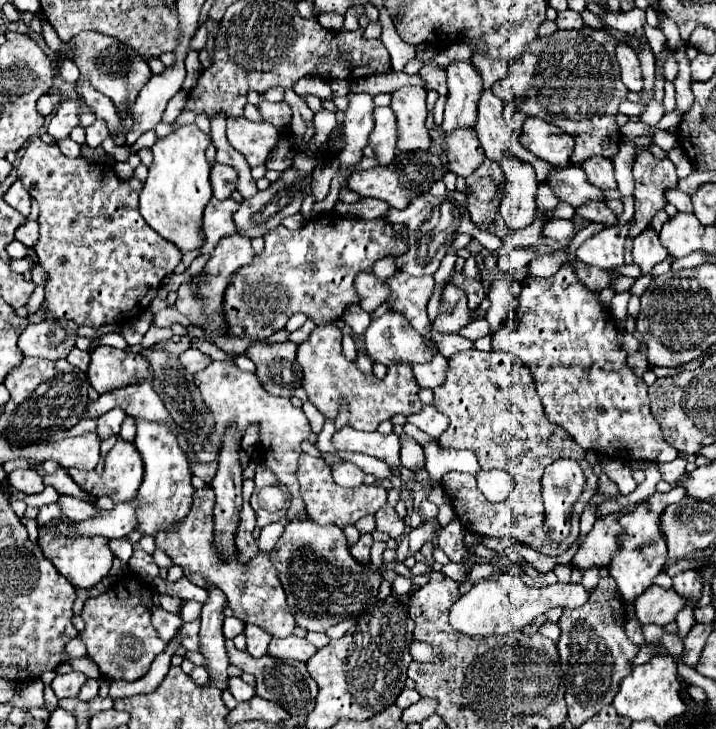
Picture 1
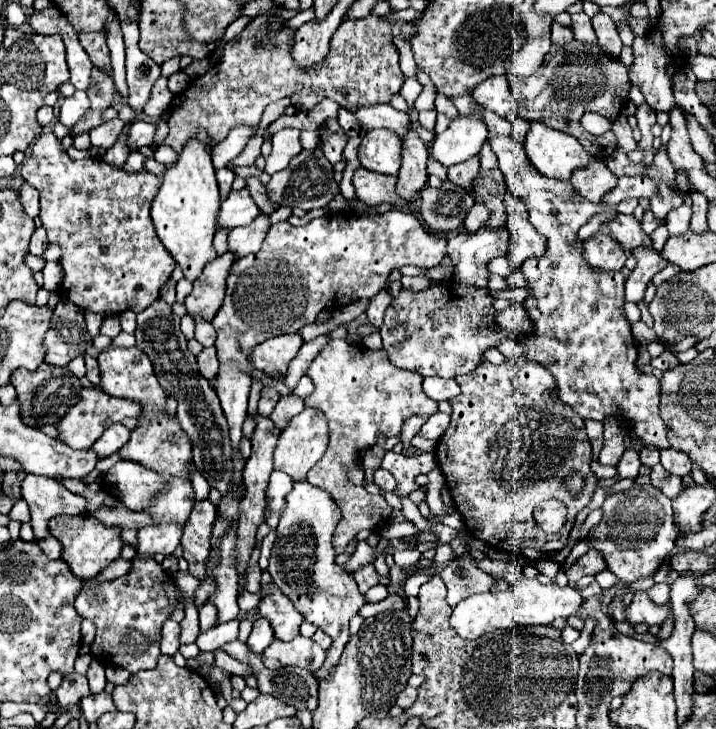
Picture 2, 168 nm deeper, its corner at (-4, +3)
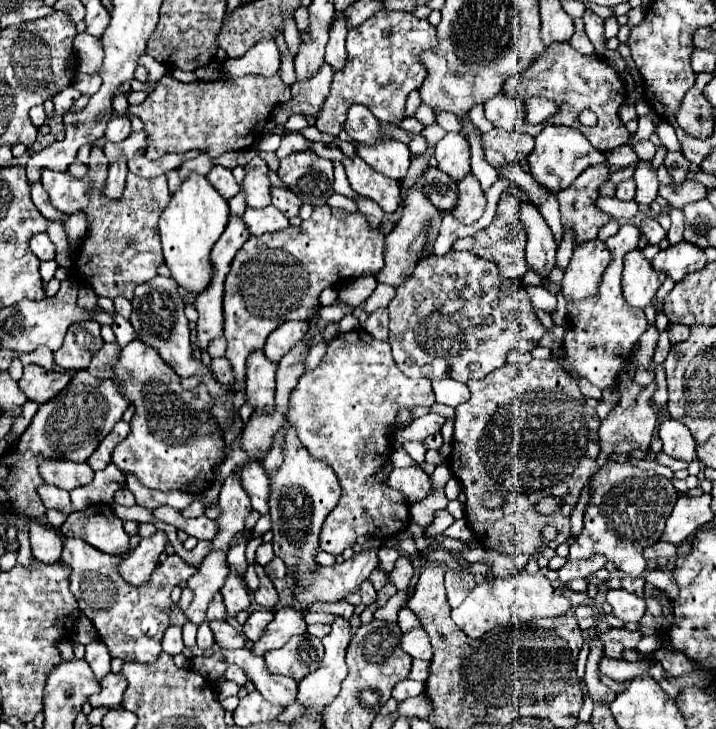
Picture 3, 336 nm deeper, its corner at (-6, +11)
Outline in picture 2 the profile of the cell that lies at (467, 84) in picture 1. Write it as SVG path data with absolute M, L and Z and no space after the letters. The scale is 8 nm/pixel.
M459 116L457 120L451 122L451 126L445 132L435 136L431 154L445 168L449 168L451 164L459 164L479 154L485 140L487 140L487 128L477 116L475 118Z

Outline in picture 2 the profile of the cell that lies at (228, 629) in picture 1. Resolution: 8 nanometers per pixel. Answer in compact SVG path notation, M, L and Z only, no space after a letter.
M231 620L225 624L217 624L207 632L201 632L199 638L195 640L195 644L199 646L201 652L213 652L215 648L219 648L223 644L237 640L237 634L239 634L239 620Z

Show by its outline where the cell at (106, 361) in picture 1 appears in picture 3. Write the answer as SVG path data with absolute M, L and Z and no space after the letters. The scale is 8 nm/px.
M141 340L121 348L113 374L119 392L135 406L131 432L115 446L113 464L121 472L135 474L149 488L205 492L213 484L213 466L221 456L221 436L209 432L209 416L205 416L205 404L209 404L205 388L183 390L179 376Z

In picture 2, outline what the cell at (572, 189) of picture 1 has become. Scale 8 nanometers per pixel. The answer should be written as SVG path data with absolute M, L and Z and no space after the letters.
M511 136L489 138L489 144L507 178L507 188L525 202L531 224L547 238L547 252L543 258L527 260L521 266L523 276L533 290L533 298L525 302L525 308L537 328L537 334L519 338L527 358L551 370L557 378L559 400L579 412L581 418L603 422L605 416L623 414L623 418L633 420L631 432L639 436L643 444L669 448L667 426L659 416L661 384L655 376L645 376L635 366L637 346L631 324L623 312L625 278L621 272L591 272L591 268L583 264L581 240L577 238L579 228L605 206L617 206L623 198L650 200L659 194L657 184L647 176L623 176L601 204L591 204L579 200L571 182L551 180L537 172L527 160L523 146Z

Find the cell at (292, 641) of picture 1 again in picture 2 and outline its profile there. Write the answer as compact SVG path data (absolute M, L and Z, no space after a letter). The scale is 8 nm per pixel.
M297 636L291 642L281 642L281 640L271 642L271 646L263 650L261 660L267 668L275 670L283 666L299 666L313 672L321 668L325 660L325 650L319 644L315 644L311 638Z

